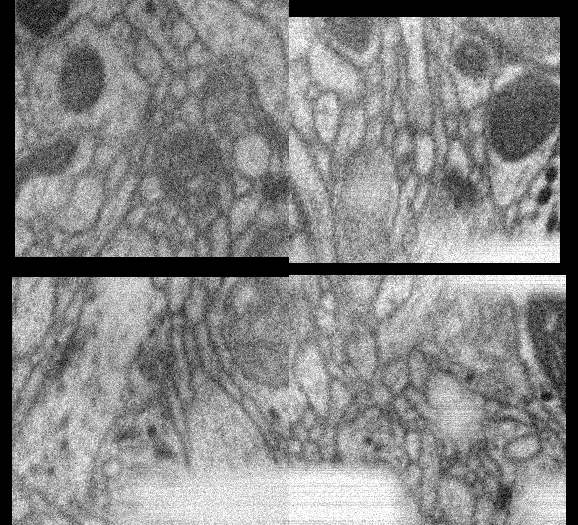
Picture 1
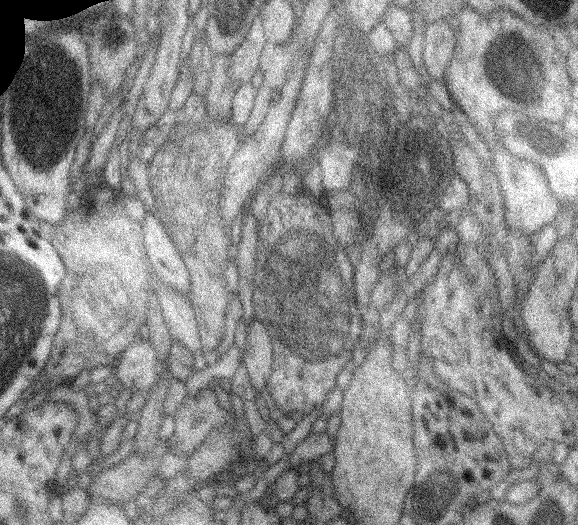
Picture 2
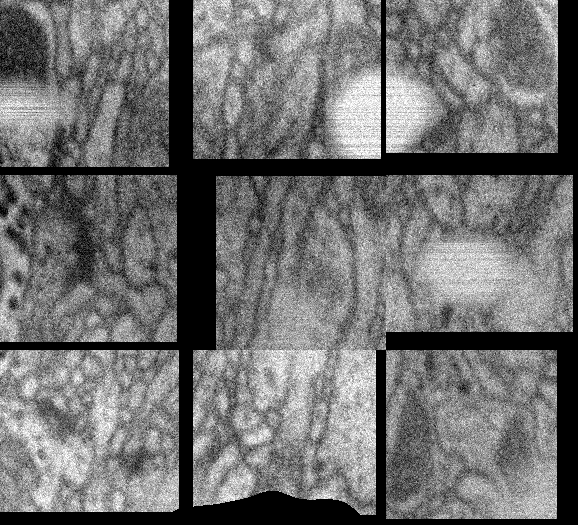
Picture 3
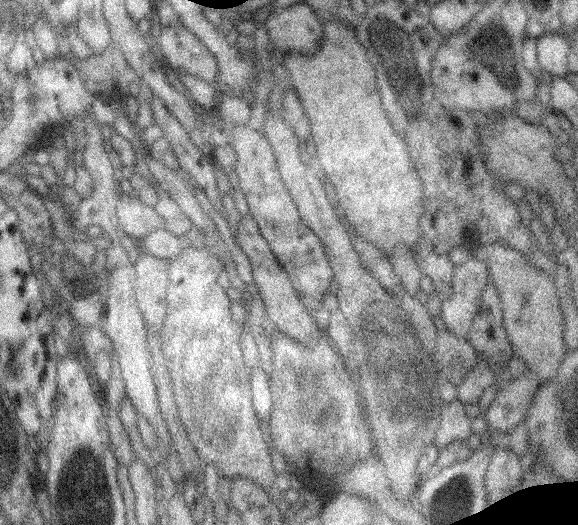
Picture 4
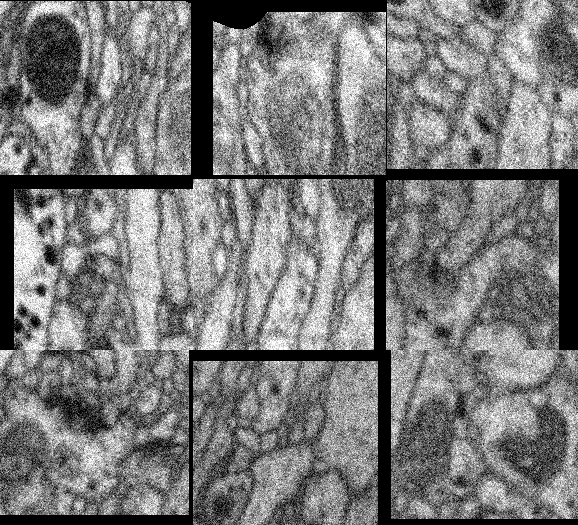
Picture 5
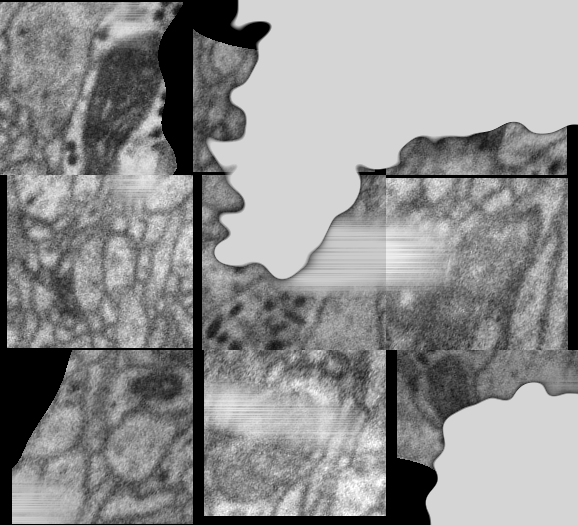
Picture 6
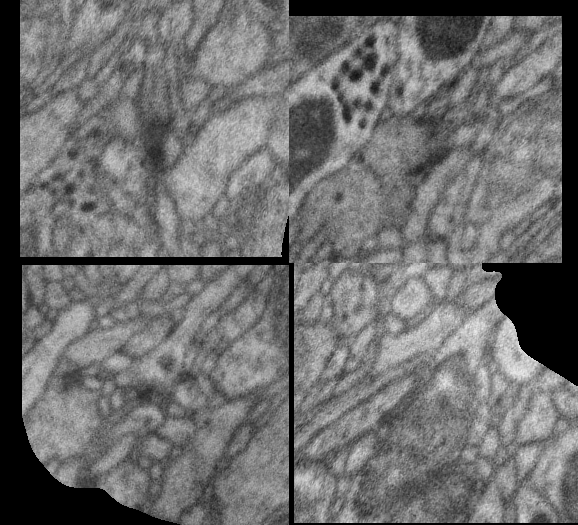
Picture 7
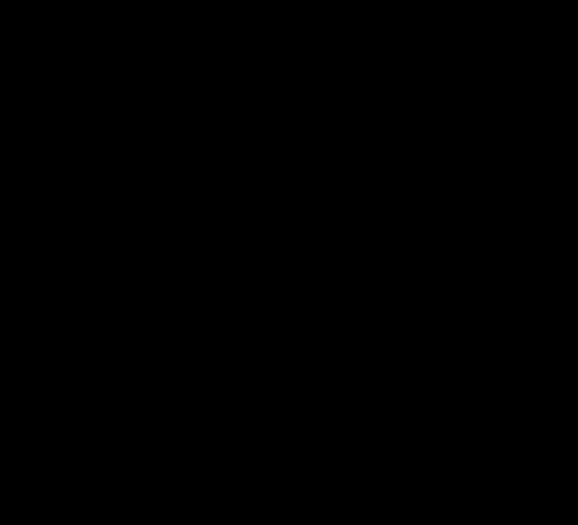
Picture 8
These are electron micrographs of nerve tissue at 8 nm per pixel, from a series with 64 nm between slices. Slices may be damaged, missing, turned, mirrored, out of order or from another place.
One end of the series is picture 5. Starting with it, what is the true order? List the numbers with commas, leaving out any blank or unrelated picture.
5, 4, 3, 7, 6, 2, 1

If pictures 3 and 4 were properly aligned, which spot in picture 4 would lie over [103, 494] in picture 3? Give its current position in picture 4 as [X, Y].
[76, 54]

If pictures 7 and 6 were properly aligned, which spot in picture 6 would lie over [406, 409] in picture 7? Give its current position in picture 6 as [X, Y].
[508, 284]

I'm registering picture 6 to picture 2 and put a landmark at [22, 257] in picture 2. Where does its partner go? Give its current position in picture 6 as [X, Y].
[135, 37]

